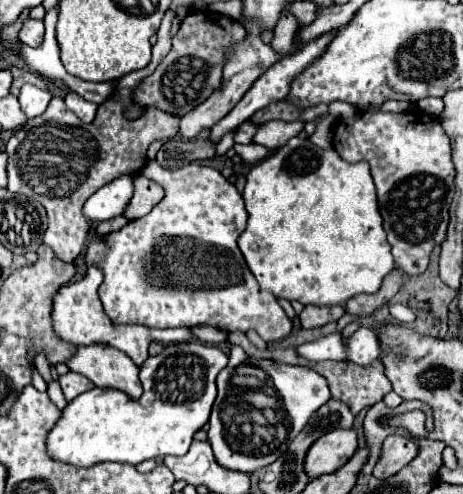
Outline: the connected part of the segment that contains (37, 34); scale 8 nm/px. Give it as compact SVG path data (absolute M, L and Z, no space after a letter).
M26 19L18 37L22 43L26 43L30 47L40 47L42 39L44 39L44 23L34 21L34 19Z

